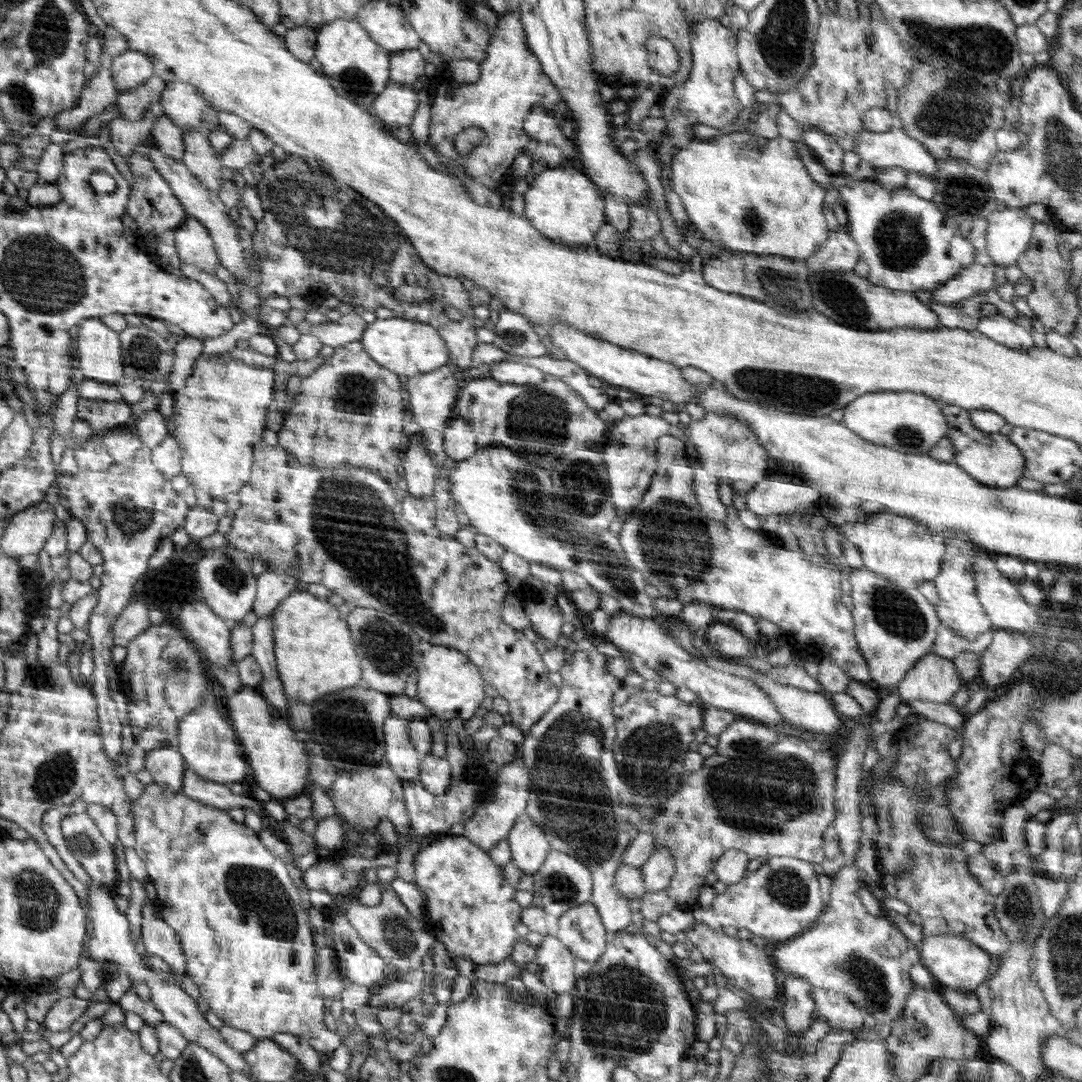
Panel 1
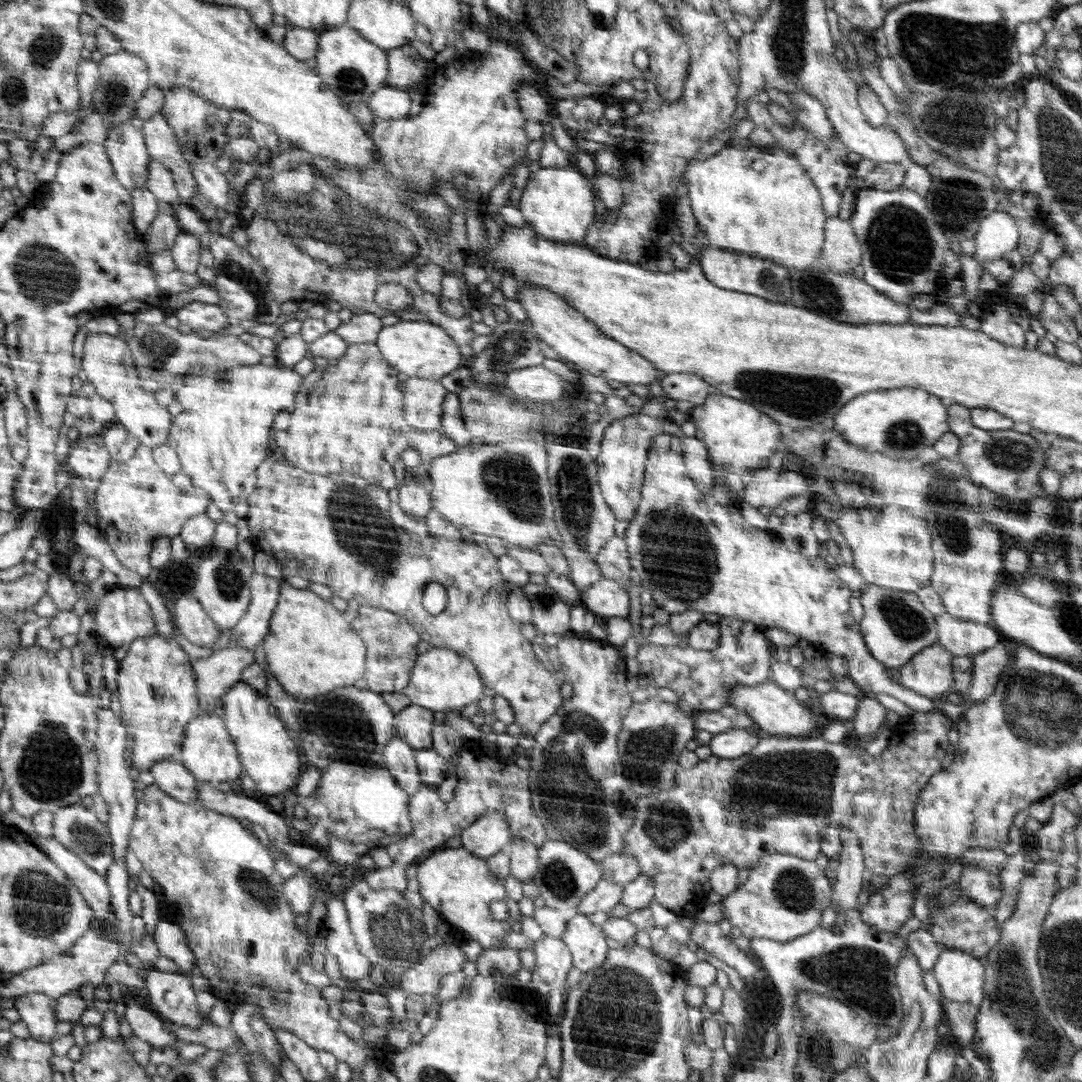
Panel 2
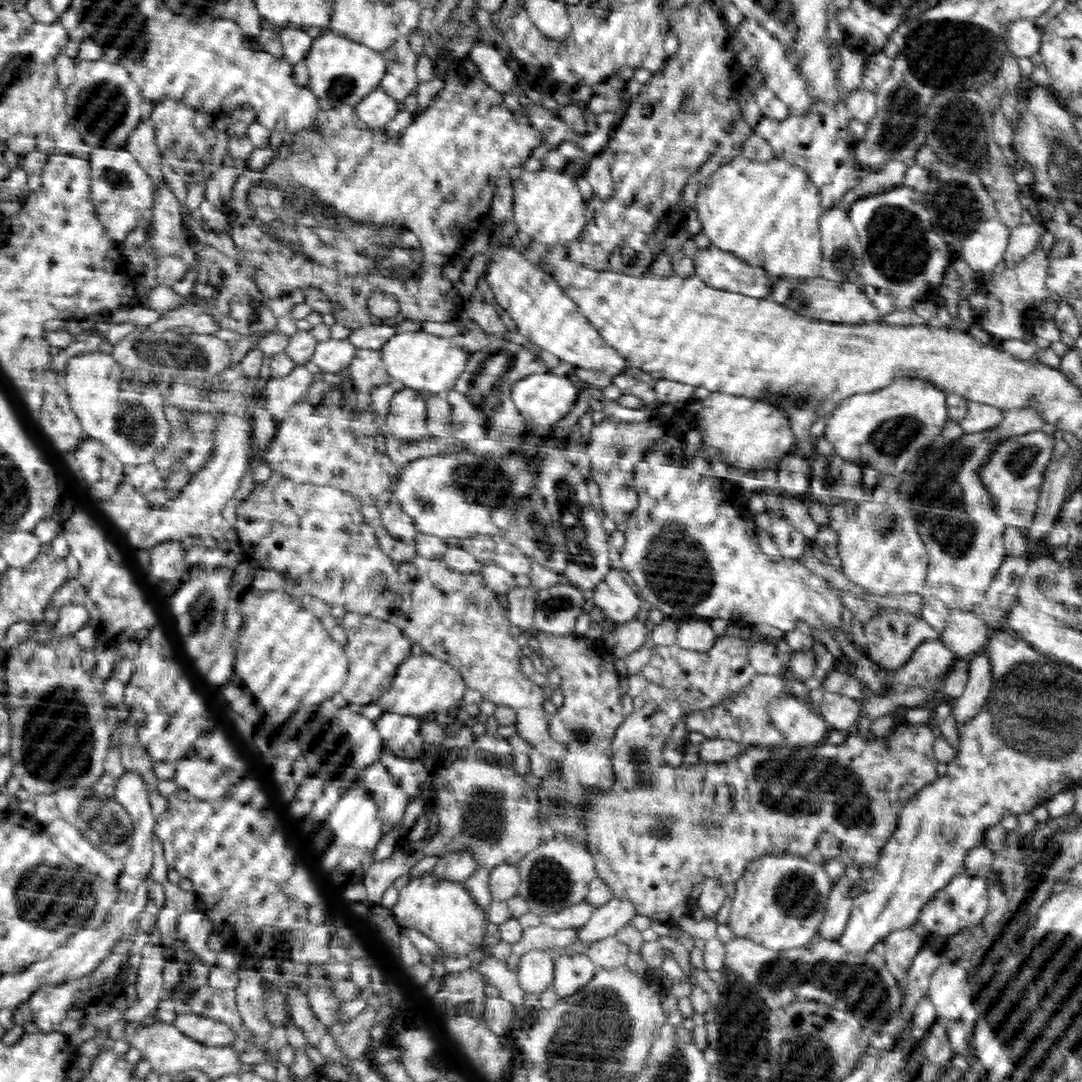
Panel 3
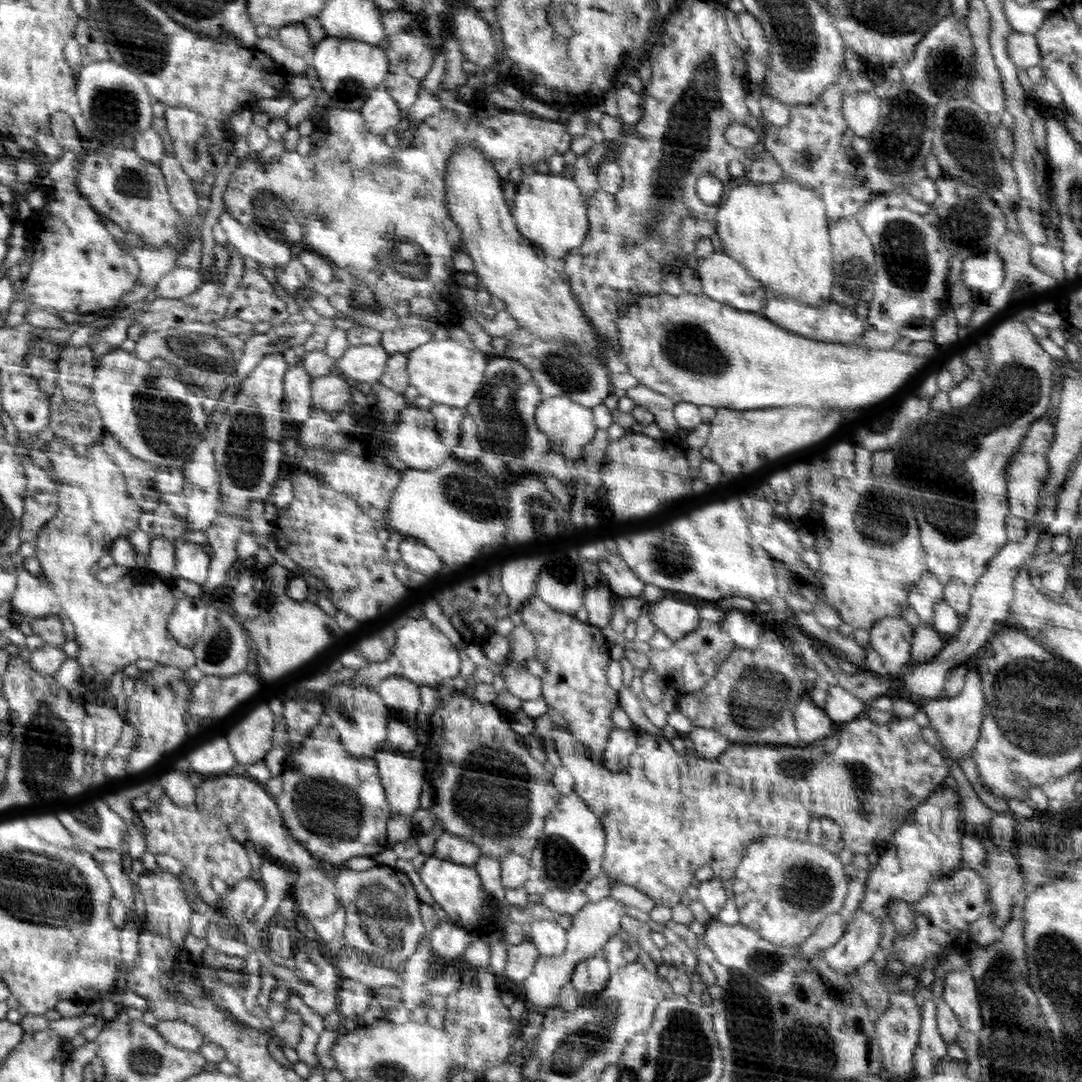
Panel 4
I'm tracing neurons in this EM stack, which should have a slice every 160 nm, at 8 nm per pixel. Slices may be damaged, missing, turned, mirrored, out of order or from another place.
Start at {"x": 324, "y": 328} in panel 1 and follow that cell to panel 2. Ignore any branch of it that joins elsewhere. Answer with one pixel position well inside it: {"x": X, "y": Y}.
{"x": 363, "y": 328}

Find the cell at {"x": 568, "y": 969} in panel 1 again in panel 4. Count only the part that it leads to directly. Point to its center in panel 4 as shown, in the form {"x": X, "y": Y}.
{"x": 549, "y": 937}

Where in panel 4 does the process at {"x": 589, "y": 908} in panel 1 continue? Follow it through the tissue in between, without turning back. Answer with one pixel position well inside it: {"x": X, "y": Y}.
{"x": 590, "y": 977}

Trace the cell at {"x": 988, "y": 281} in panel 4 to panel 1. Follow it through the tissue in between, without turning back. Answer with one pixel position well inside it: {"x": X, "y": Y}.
{"x": 1010, "y": 231}

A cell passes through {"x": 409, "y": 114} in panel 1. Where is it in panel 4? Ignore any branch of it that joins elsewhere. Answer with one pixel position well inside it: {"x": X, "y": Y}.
{"x": 381, "y": 113}

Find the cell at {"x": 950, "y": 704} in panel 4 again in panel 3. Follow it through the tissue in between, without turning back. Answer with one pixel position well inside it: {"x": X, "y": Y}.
{"x": 974, "y": 697}

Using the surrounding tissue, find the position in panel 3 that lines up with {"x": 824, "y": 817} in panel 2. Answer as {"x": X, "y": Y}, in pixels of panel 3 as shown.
{"x": 820, "y": 820}

